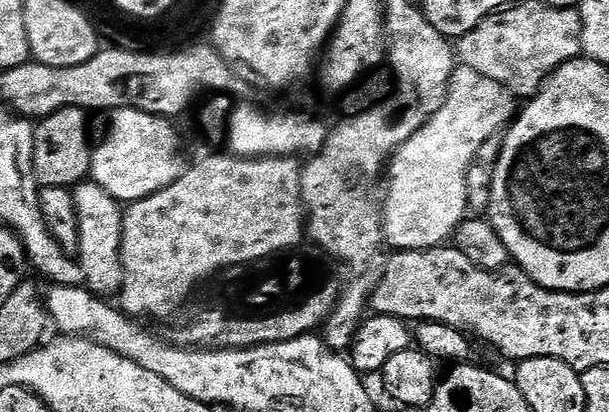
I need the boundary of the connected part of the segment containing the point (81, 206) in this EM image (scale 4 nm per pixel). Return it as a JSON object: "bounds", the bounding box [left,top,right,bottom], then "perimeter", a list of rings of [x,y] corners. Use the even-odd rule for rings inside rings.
{"bounds":[73,182,124,297],"perimeter":[[[82,182],[74,185],[73,195],[77,226],[79,227],[77,259],[81,266],[83,284],[94,296],[118,297],[123,287],[121,246],[123,245],[124,205],[94,182]]]}

